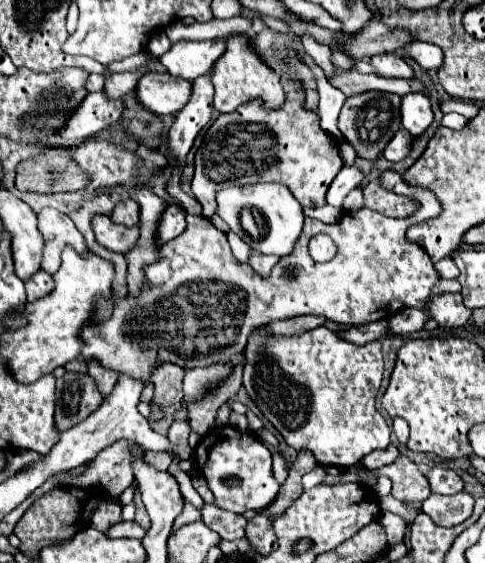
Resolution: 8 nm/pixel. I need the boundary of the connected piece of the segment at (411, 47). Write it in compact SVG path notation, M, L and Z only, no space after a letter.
M412 42L404 46L404 52L410 54L424 70L438 68L442 64L442 50L428 42Z

